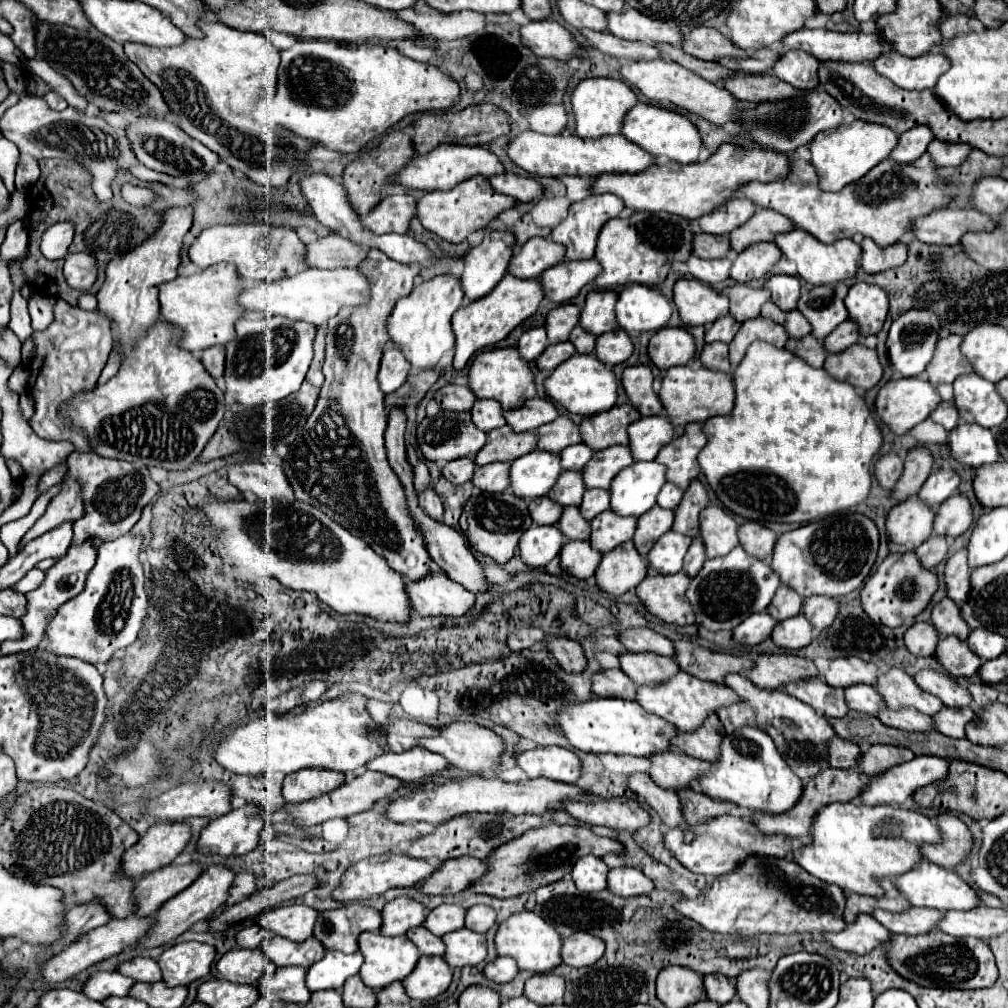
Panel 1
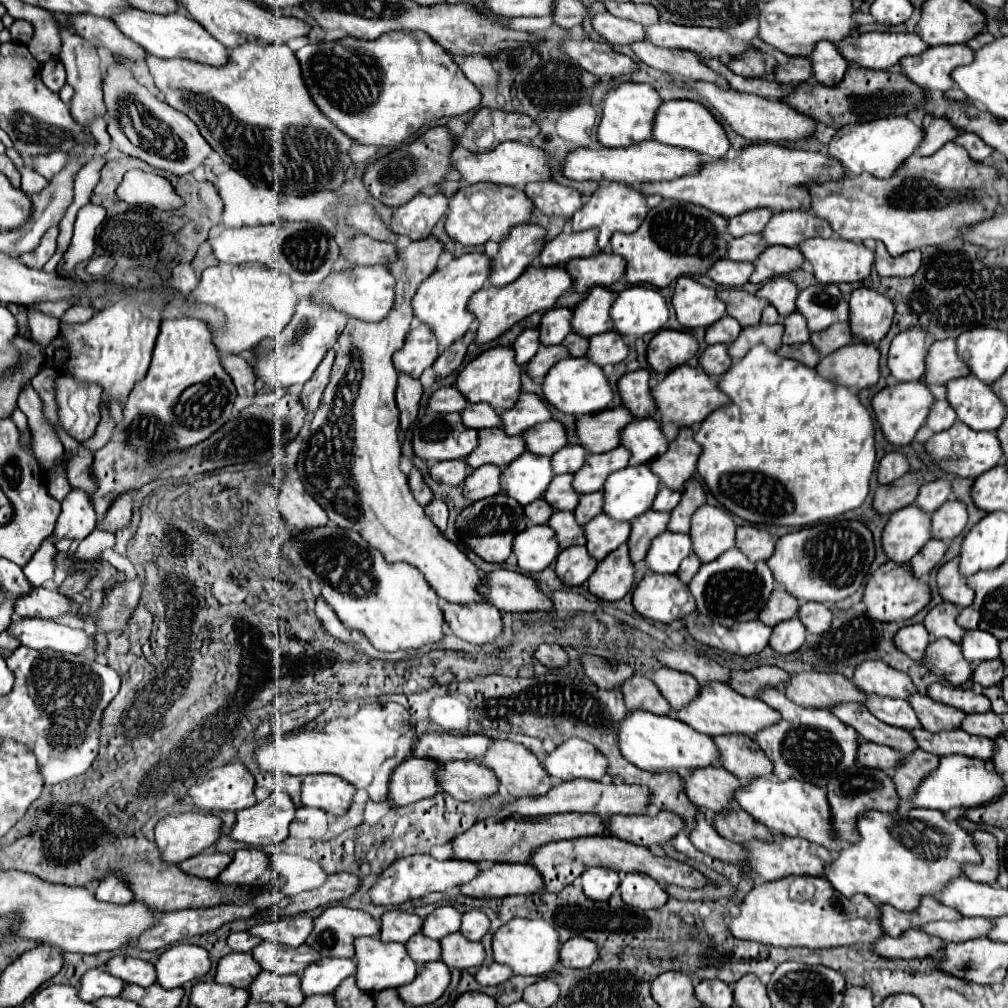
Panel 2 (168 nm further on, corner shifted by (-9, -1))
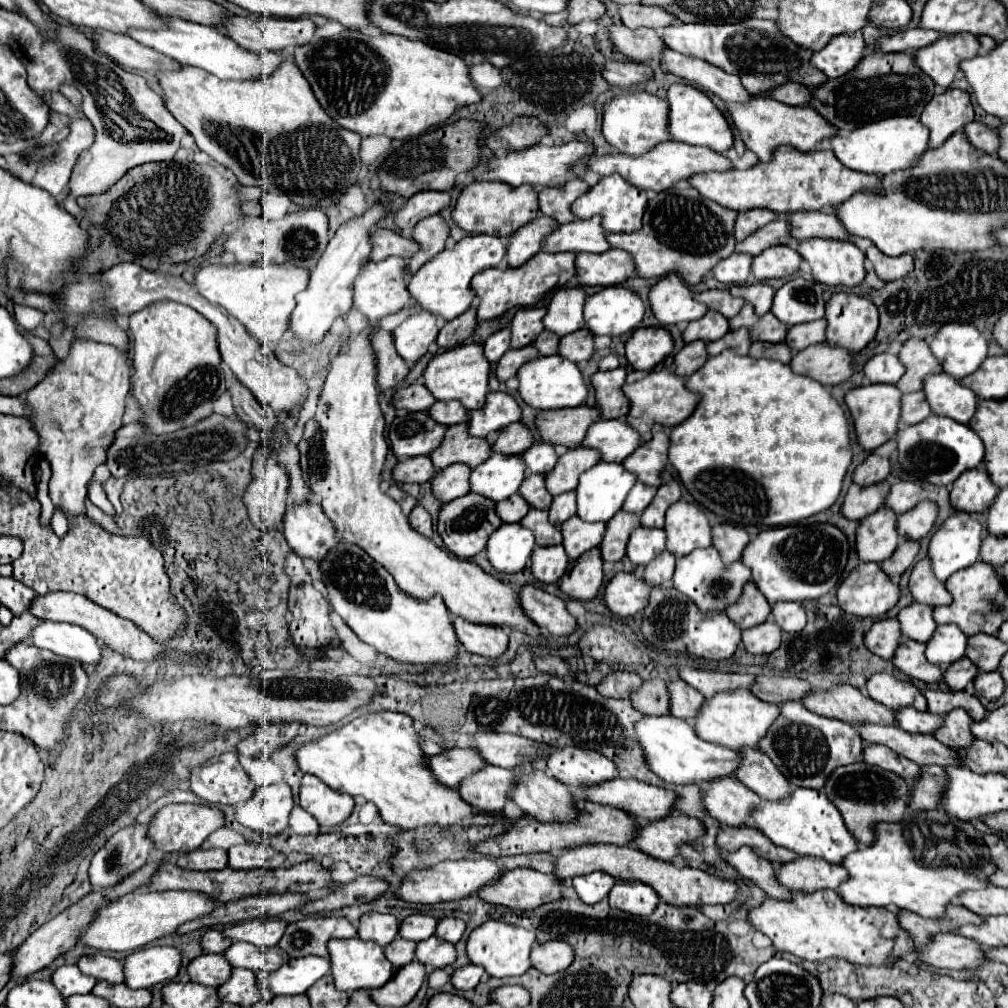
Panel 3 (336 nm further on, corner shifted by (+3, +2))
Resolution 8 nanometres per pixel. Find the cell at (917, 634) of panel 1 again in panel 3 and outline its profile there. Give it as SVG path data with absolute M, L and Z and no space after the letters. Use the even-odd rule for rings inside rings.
M881 619L873 623L871 631L865 635L865 647L883 657L883 659L893 659L901 639L901 627L897 619Z

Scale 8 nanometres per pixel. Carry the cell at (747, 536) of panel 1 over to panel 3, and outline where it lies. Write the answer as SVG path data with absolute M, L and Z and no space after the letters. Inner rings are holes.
M719 523L713 527L713 545L719 549L721 559L725 563L741 561L743 549L747 547L749 541L751 541L749 533L731 523Z

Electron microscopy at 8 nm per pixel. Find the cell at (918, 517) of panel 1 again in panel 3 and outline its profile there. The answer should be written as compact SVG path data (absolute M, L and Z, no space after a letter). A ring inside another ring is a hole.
M887 507L867 515L857 527L857 553L865 563L883 563L895 553L899 541L897 515Z

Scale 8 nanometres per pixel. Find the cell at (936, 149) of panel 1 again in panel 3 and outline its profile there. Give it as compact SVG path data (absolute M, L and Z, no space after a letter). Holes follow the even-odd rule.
M975 121L969 123L969 125L963 129L963 133L967 135L967 139L969 139L969 143L971 143L973 147L977 147L977 149L981 149L981 151L985 151L985 153L995 153L997 147L999 147L997 131L995 131L995 129L989 129L989 127L981 125L981 123L975 123Z

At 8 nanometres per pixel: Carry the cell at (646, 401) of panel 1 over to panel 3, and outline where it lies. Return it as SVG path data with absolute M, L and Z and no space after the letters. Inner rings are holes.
M617 367L613 371L597 371L591 377L603 419L621 419L629 413L629 399L623 393L625 377L625 367Z

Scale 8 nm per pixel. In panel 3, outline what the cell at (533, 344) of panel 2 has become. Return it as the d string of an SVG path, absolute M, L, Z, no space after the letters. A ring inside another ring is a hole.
M501 329L485 341L485 357L491 363L497 363L511 349L511 329Z

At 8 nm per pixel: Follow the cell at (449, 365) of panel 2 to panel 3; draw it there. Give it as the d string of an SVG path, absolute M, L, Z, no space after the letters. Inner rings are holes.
M467 309L463 315L459 315L453 321L443 325L443 329L437 335L437 345L441 349L453 349L459 343L463 343L469 335L473 335L475 327L477 327L475 309Z

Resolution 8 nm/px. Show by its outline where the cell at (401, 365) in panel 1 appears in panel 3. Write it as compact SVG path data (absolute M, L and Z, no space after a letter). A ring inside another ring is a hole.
M419 311L393 331L395 349L409 365L413 365L427 353L427 347L437 339L437 333L439 333L437 315Z

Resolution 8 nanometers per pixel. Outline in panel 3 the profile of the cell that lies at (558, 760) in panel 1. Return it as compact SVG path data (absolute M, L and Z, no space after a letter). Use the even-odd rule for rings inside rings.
M557 747L547 759L549 773L577 789L591 783L603 783L617 777L617 767L607 757L597 751L587 751L583 747Z

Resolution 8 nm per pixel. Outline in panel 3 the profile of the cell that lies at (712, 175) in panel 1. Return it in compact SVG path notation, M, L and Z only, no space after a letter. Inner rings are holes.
M781 145L773 151L771 161L741 171L741 169L729 169L729 171L711 171L711 173L697 173L687 179L691 187L695 187L703 197L735 209L755 209L765 207L775 211L777 215L793 213L793 211L807 211L807 209L829 209L837 207L843 201L847 201L853 193L861 189L879 189L879 177L867 175L859 171L851 171L841 165L841 161L833 155L833 151L811 151L801 153L793 147Z

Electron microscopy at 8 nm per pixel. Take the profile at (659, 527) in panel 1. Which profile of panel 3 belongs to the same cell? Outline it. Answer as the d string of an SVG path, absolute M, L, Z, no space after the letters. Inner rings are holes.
M619 511L619 515L615 515L615 519L611 519L607 523L607 531L605 531L603 545L601 545L603 561L613 561L613 563L621 561L625 555L627 539L629 539L631 531L635 531L637 527L641 527L639 513Z

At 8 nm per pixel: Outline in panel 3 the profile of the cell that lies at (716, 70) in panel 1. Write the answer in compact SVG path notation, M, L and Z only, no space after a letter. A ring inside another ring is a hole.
M783 83L783 85L779 85L773 91L763 93L763 95L771 97L775 101L787 103L787 105L807 105L807 101L811 99L811 91L799 83Z

